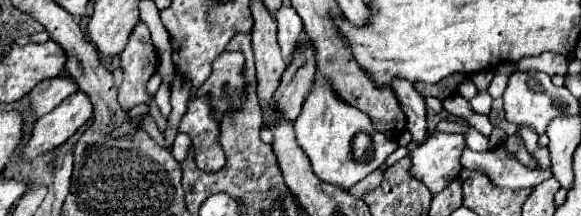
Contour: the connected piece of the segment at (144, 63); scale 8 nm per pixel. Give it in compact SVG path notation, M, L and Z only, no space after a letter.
M140 23L130 35L126 49L120 53L122 69L124 69L124 83L118 89L118 103L124 111L144 103L152 103L152 95L146 91L148 79L158 69L158 55L150 41L148 25Z

